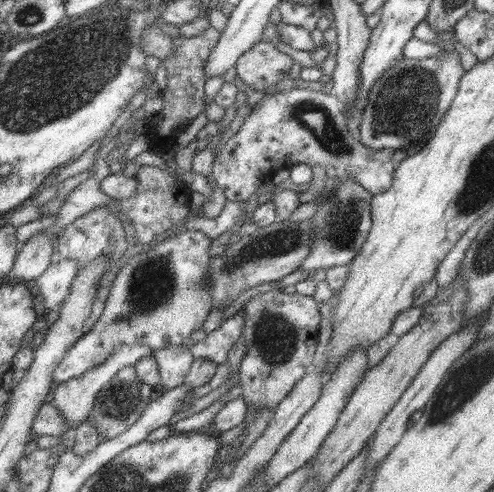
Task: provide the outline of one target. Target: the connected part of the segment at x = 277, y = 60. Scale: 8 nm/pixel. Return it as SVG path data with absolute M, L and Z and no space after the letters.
M269 40L259 41L239 55L235 64L235 77L239 77L249 88L264 92L269 85L287 82L292 59L291 56L278 51Z

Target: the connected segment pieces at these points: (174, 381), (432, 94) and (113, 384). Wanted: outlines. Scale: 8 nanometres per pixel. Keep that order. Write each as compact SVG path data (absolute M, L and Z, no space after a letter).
M181 345L153 349L151 355L157 362L159 386L163 390L183 384L183 379L194 360L190 349Z
M443 50L439 54L439 58L431 56L431 58L413 59L404 55L403 60L395 66L391 66L385 70L367 92L367 102L363 106L363 113L361 116L361 123L358 127L360 144L369 148L374 152L381 152L381 150L391 150L393 157L391 162L396 167L403 158L414 155L415 152L423 149L442 120L447 108L450 107L456 90L458 82L463 74L461 68L459 53L452 51L447 52Z
M133 364L119 368L115 376L111 376L101 390L95 394L94 404L91 410L95 422L97 422L97 432L99 438L103 439L113 438L121 434L124 430L129 428L132 422L137 420L137 417L144 411L146 405L150 402L149 395L151 394L152 386L141 382L135 374Z

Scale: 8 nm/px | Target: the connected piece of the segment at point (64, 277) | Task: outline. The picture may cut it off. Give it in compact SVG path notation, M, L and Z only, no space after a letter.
M61 259L57 264L50 264L35 279L35 286L37 286L44 308L48 312L55 310L57 304L67 296L76 274L76 263L73 260Z

